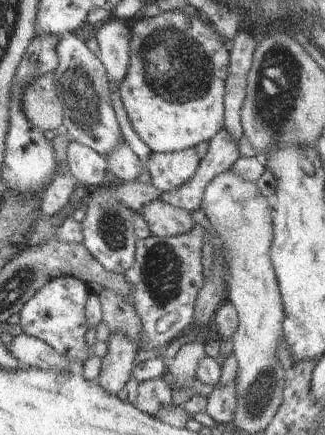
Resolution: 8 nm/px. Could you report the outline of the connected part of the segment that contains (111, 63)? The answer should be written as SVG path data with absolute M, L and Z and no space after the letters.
M113 16L99 26L99 29L95 33L95 38L97 38L100 46L97 54L99 60L104 64L109 83L115 83L119 89L120 82L124 79L129 64L130 28L125 25L124 21Z

